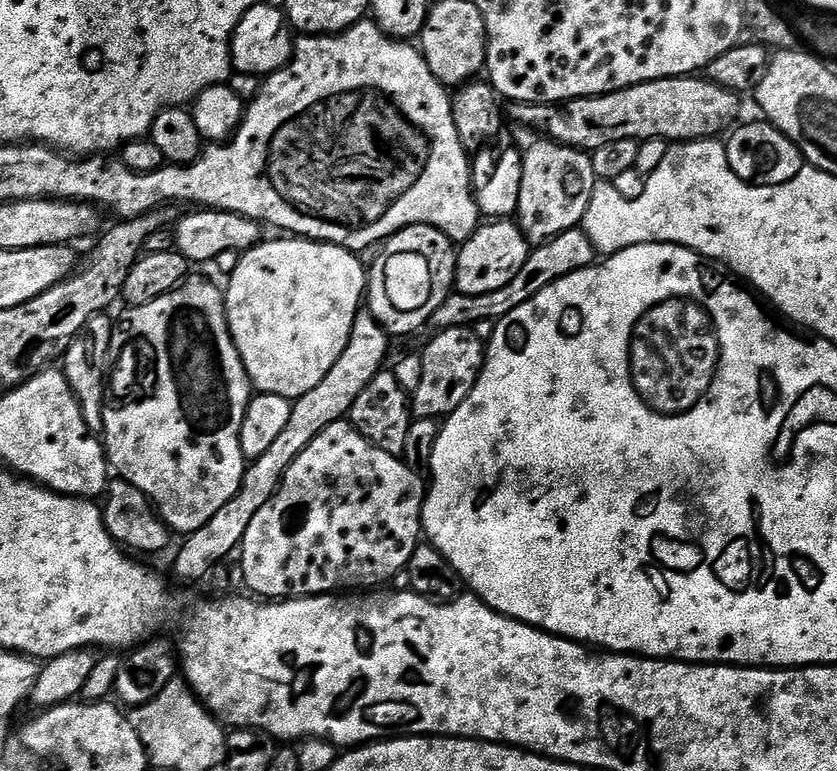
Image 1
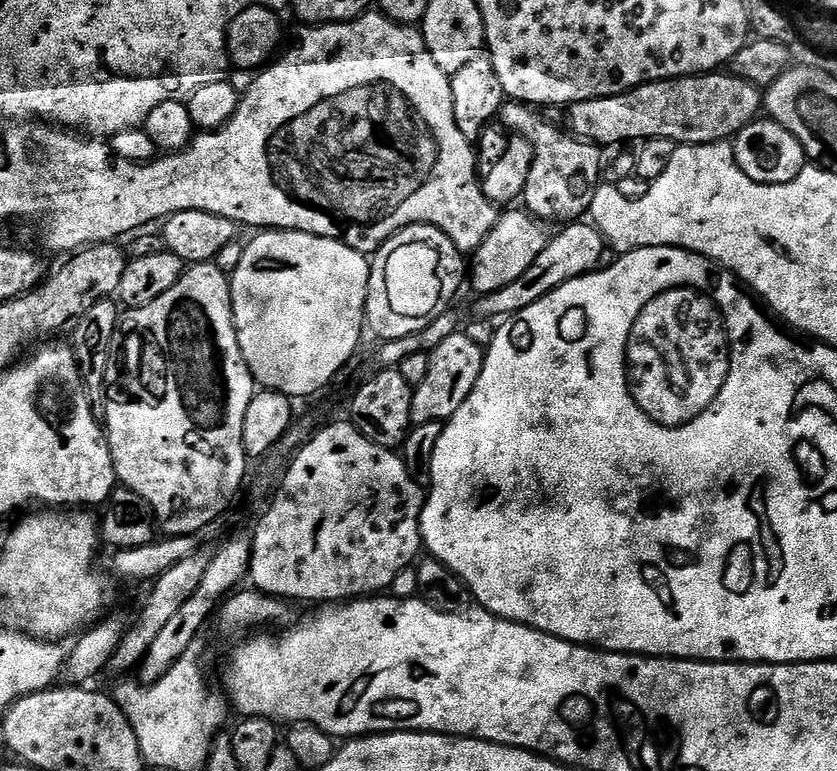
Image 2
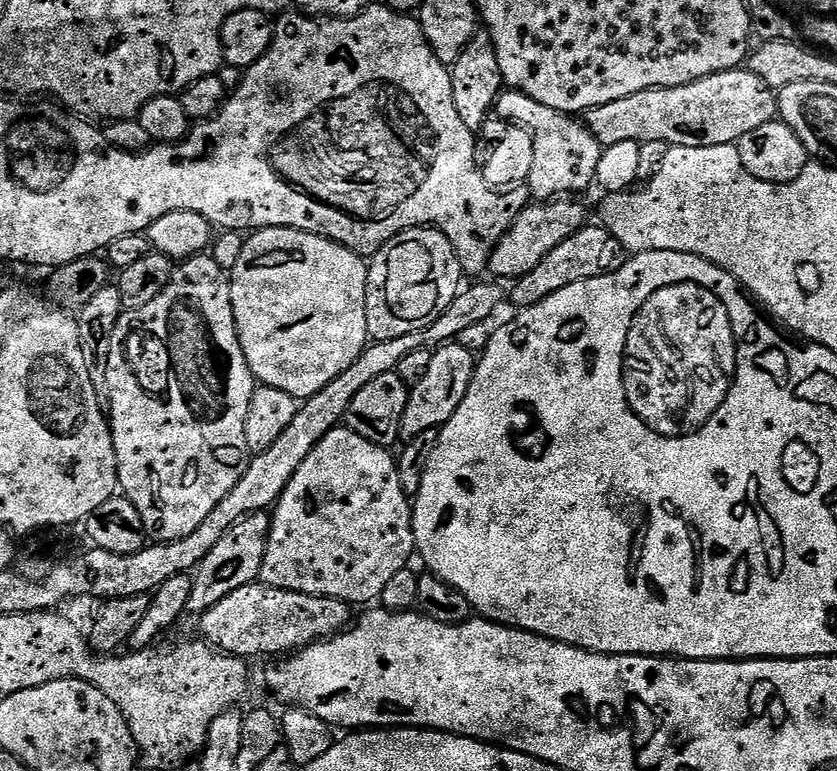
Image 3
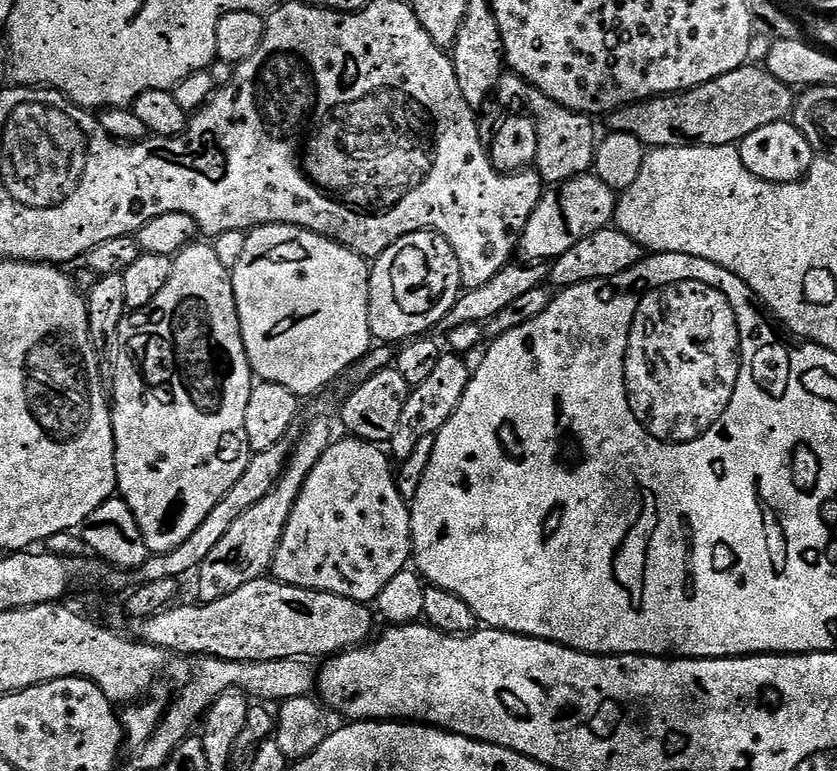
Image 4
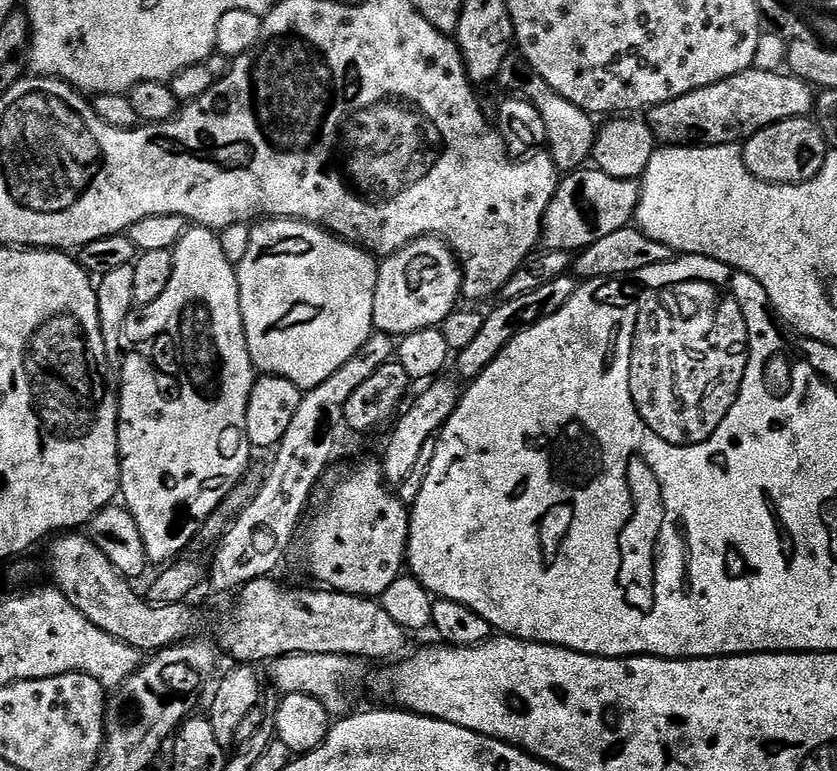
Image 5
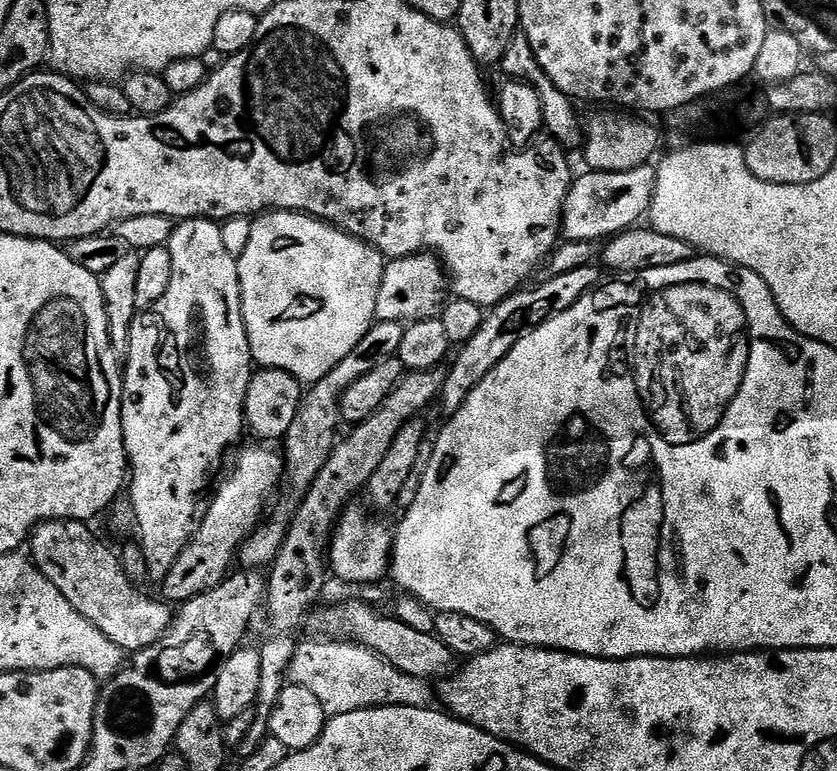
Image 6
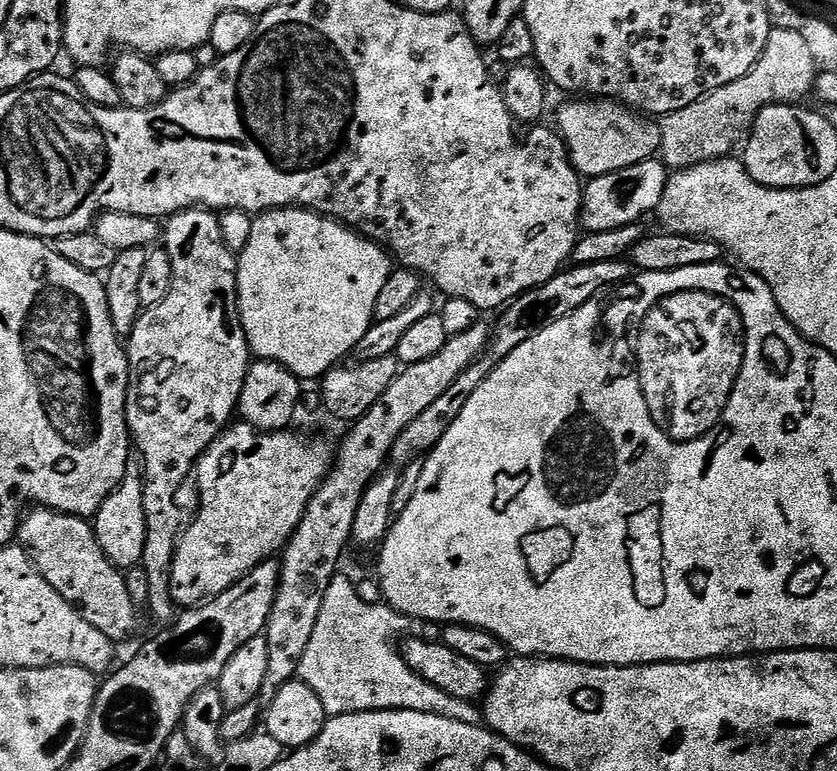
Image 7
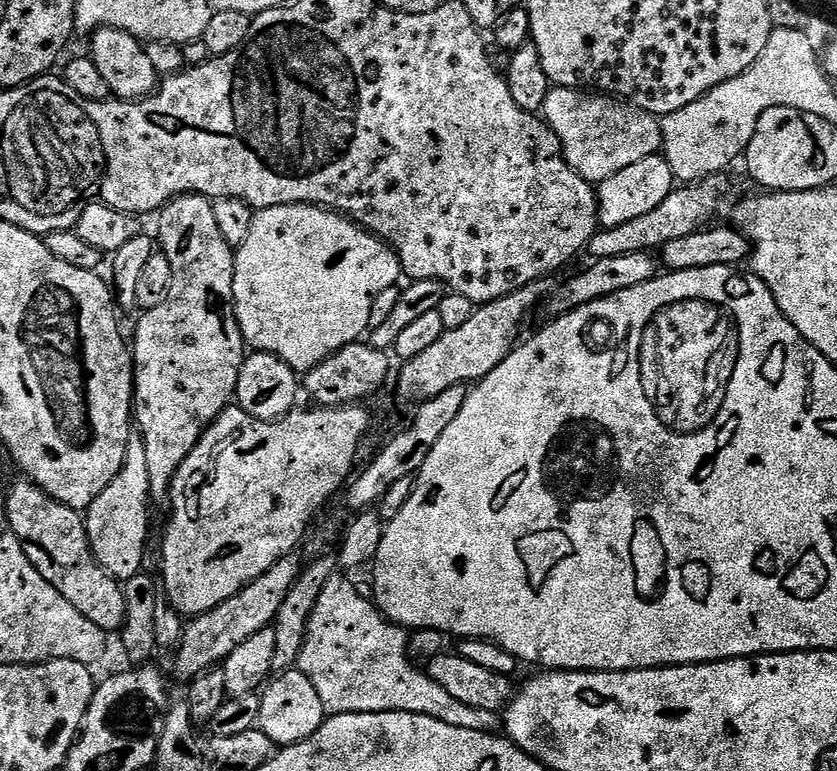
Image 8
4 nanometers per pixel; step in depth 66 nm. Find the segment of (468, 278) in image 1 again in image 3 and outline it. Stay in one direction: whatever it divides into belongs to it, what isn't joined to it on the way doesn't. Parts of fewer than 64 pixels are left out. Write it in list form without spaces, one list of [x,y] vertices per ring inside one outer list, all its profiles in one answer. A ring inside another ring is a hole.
[[[555,198],[547,202],[532,202],[528,207],[523,208],[518,214],[518,218],[510,226],[510,230],[498,242],[498,246],[492,252],[488,260],[487,271],[493,277],[512,276],[519,278],[525,276],[554,246],[561,242],[566,242],[577,230],[585,227],[584,208],[576,198]]]

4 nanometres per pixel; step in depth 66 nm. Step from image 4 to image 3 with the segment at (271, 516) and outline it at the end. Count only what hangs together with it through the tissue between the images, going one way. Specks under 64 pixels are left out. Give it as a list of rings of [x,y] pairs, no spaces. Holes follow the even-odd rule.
[[[267,511],[242,518],[242,522],[231,528],[218,542],[218,546],[214,546],[210,554],[206,554],[204,561],[194,569],[192,593],[188,603],[188,612],[194,614],[193,617],[199,618],[206,610],[210,610],[210,606],[218,606],[218,602],[222,602],[226,594],[234,594],[234,590],[260,580],[271,525],[272,521]]]

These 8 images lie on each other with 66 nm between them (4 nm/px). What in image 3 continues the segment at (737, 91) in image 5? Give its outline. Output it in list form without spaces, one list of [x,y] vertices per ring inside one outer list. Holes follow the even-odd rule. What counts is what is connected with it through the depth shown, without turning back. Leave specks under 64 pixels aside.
[[[746,66],[731,68],[718,74],[710,74],[706,78],[698,78],[694,82],[686,82],[686,86],[666,86],[642,90],[638,94],[630,94],[630,98],[618,98],[618,102],[606,102],[606,106],[594,106],[583,113],[582,119],[588,129],[598,138],[598,142],[607,146],[618,142],[640,141],[641,145],[664,144],[674,148],[709,148],[710,146],[726,146],[738,143],[750,130],[758,130],[758,126],[766,126],[778,116],[777,93],[758,78]]]

